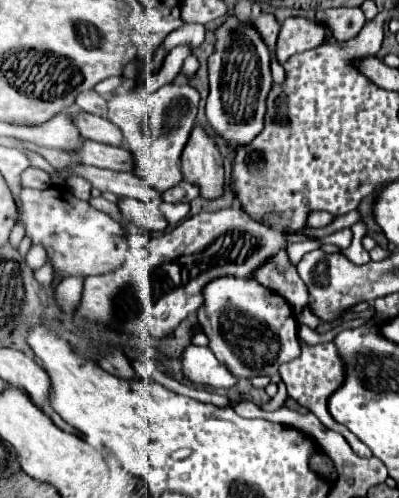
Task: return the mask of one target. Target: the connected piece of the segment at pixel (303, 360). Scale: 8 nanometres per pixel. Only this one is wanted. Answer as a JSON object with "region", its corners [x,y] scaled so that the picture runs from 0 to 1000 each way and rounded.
{"region":[[[810,687],[810,691],[789,691],[789,695],[759,695],[754,715],[734,727],[719,727],[709,735],[699,735],[699,751],[709,759],[709,767],[719,771],[719,791],[729,799],[739,799],[754,815],[764,815],[769,823],[779,823],[820,859],[850,867],[865,876],[865,884],[875,888],[875,896],[890,904],[890,912],[902,918],[927,920],[935,916],[930,904],[900,884],[890,880],[890,871],[880,871],[865,855],[845,851],[830,831],[820,827],[820,799],[850,779],[850,771],[860,767],[860,727],[850,723],[850,711],[840,703],[835,687]]]}

